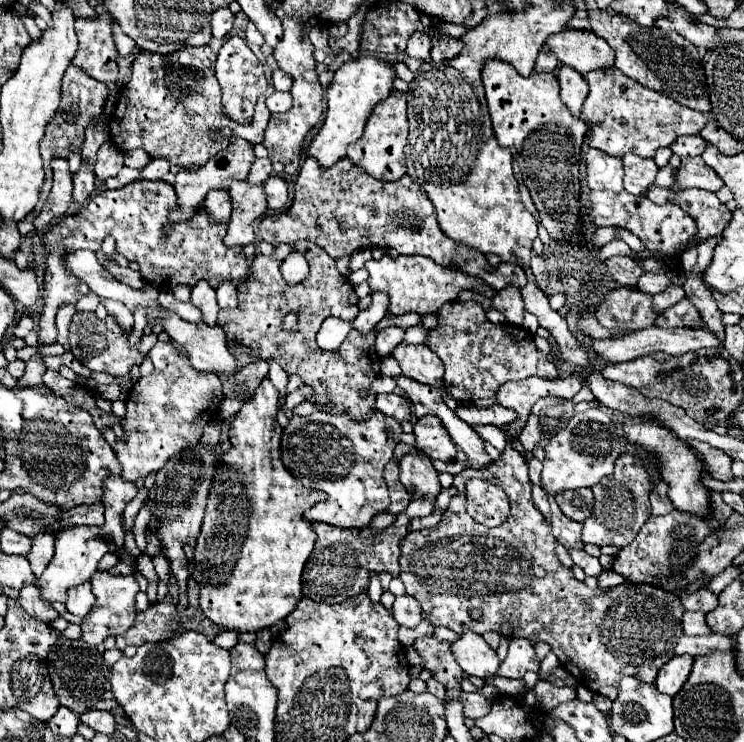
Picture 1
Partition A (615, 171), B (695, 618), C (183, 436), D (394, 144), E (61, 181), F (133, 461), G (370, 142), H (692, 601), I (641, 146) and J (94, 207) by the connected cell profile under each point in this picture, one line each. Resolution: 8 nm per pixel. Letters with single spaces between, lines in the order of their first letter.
A
B
C F
D G
E
H
I
J

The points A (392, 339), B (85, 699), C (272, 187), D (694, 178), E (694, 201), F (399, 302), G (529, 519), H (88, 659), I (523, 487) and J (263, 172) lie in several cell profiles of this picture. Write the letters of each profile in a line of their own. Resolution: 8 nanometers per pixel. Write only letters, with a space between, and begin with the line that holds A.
A
B H
C
D
E
F
G I
J

